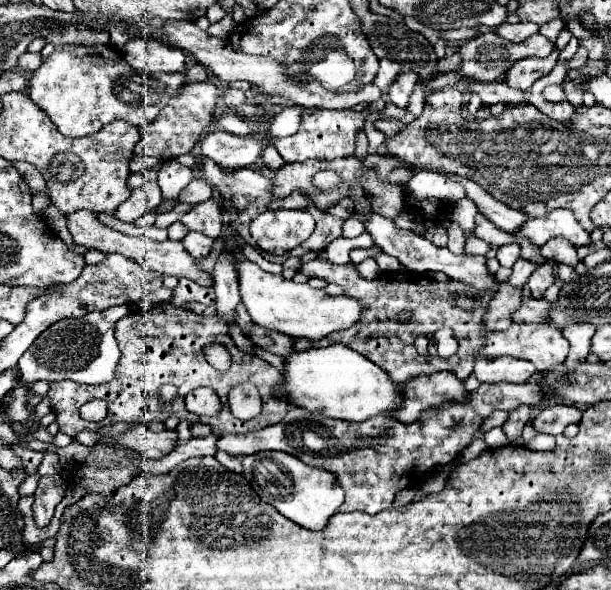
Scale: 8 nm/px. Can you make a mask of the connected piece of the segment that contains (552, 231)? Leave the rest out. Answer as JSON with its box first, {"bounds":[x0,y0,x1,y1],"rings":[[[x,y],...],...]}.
{"bounds":[514,209,592,247],"rings":[[[554,209],[554,211],[550,211],[550,215],[540,217],[540,219],[528,217],[526,225],[522,225],[522,229],[514,237],[516,239],[526,237],[536,245],[544,245],[552,237],[566,237],[576,247],[592,243],[590,241],[590,231],[586,231],[576,221],[576,217],[566,209]]]}

